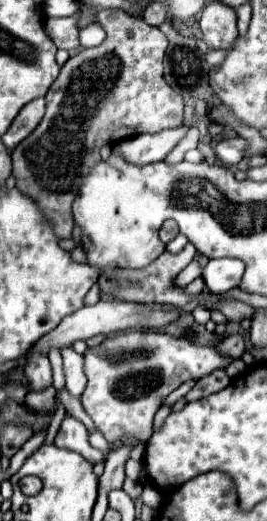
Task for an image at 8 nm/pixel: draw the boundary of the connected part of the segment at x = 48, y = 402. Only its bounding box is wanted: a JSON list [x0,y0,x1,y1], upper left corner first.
[25,385,56,412]

